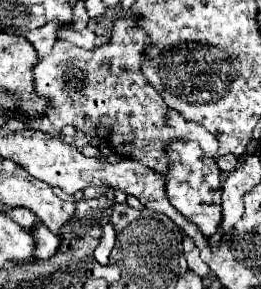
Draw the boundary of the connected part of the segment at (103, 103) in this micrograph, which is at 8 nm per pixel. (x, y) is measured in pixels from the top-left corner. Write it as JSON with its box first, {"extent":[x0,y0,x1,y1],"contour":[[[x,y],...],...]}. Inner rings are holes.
{"extent":[34,19,218,177],"contour":[[[124,19],[114,25],[110,43],[92,51],[78,49],[70,43],[56,43],[52,53],[34,67],[36,93],[50,99],[54,105],[46,111],[46,117],[58,129],[72,125],[90,137],[108,139],[110,147],[120,151],[122,157],[148,165],[162,177],[166,175],[166,157],[162,151],[166,151],[166,143],[170,143],[170,139],[198,141],[206,155],[216,159],[218,139],[202,125],[190,123],[182,119],[178,111],[170,109],[160,93],[142,75],[140,63],[144,37],[146,35],[134,27],[132,19]],[[126,149],[132,149],[136,155],[126,155]]]}

